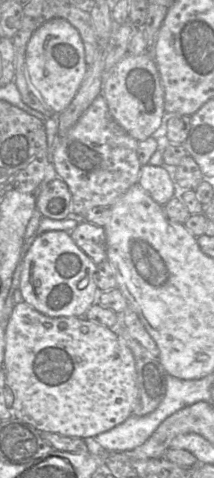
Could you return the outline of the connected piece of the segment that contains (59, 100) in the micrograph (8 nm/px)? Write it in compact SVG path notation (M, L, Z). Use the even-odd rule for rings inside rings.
M55 18L40 26L31 36L25 54L30 91L56 114L68 108L85 77L88 64L79 32L68 21Z

